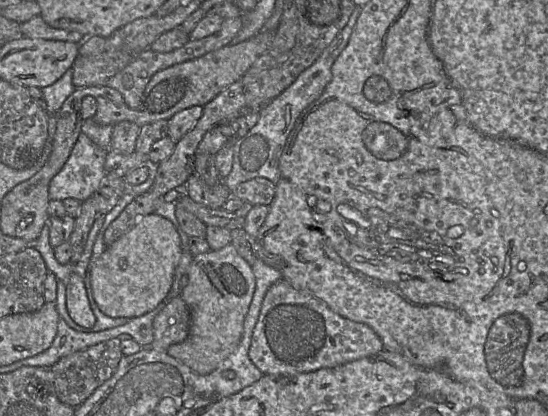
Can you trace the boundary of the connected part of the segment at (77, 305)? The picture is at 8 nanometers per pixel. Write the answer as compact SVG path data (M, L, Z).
M72 273L66 285L66 306L72 320L88 328L95 324L96 318L90 307L84 279Z

